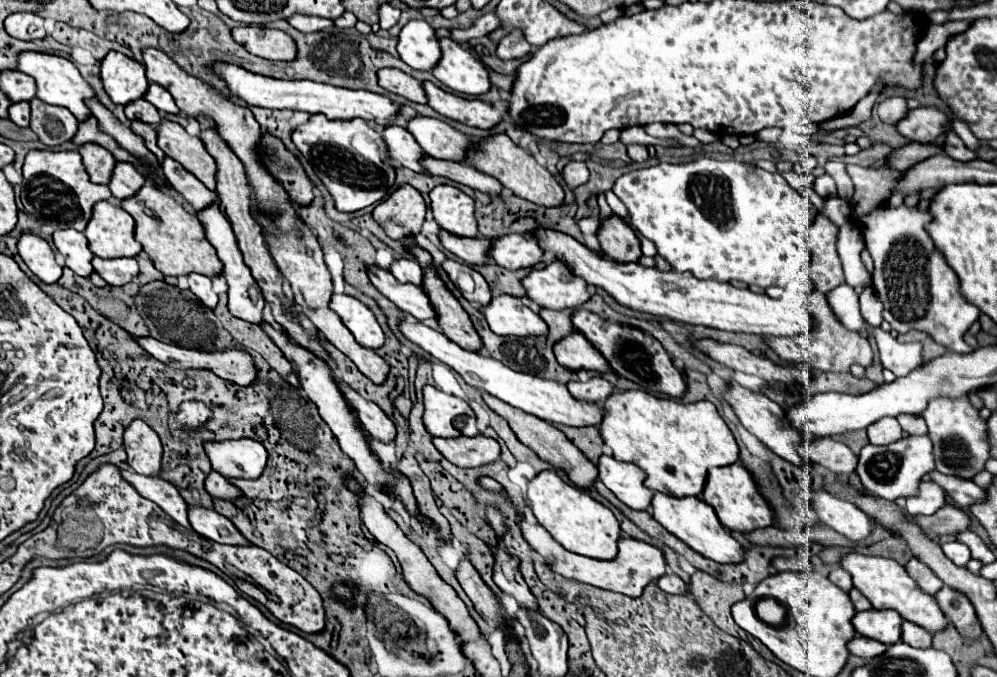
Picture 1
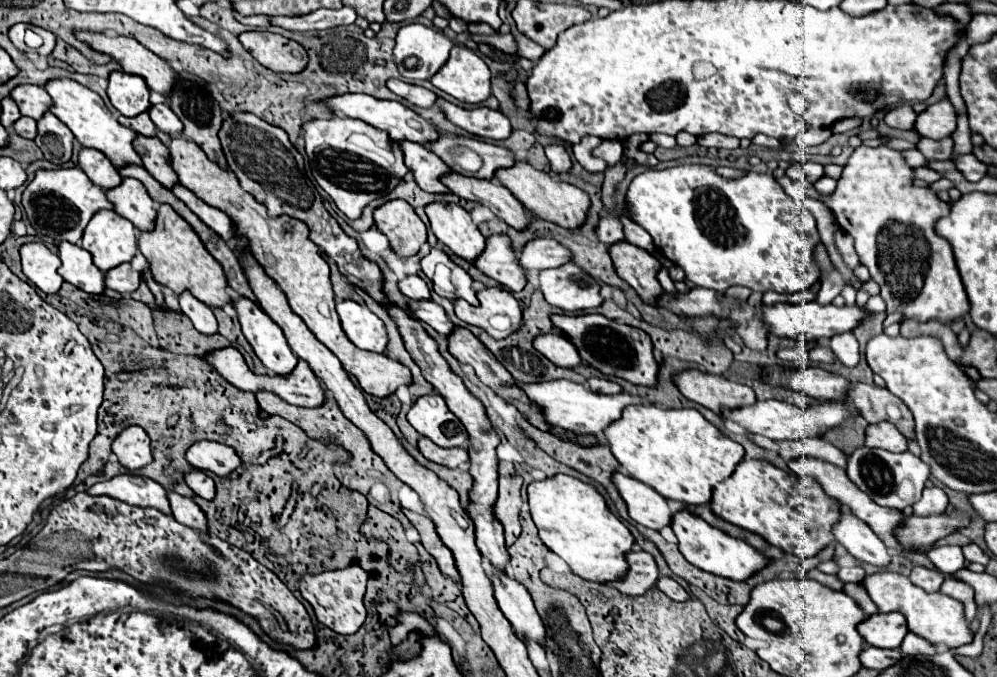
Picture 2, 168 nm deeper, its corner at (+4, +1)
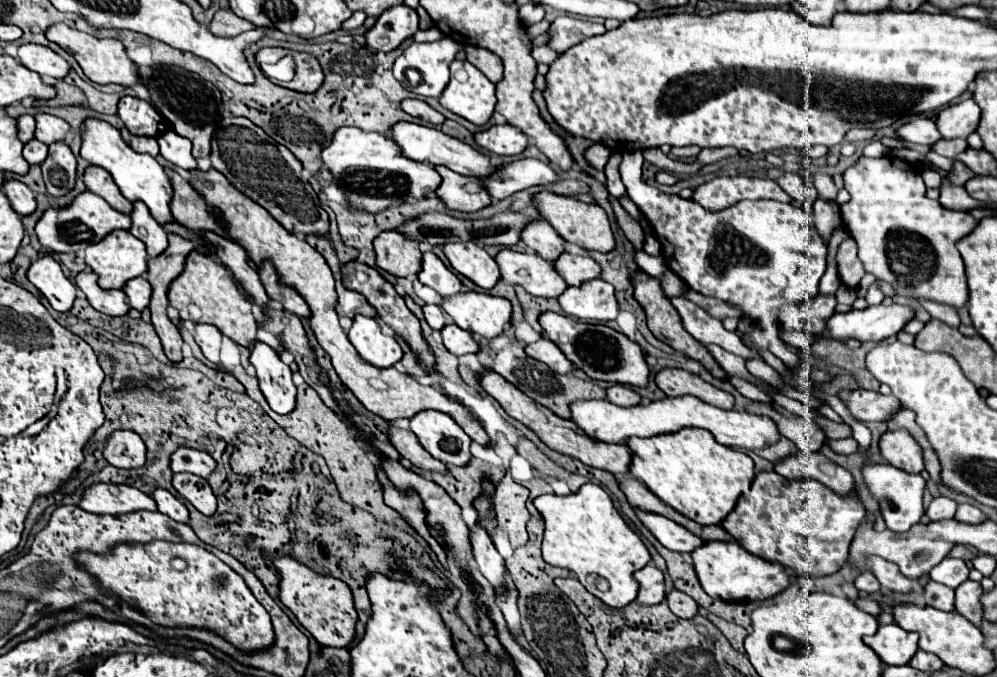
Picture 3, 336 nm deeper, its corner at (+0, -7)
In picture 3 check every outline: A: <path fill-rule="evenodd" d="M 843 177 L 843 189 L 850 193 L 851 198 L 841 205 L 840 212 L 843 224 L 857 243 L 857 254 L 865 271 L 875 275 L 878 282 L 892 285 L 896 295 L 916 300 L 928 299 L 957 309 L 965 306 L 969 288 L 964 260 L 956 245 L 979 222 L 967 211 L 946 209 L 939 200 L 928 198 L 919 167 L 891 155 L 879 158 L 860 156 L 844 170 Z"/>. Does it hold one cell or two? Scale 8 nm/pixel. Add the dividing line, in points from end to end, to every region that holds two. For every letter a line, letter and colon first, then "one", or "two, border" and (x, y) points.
A: one

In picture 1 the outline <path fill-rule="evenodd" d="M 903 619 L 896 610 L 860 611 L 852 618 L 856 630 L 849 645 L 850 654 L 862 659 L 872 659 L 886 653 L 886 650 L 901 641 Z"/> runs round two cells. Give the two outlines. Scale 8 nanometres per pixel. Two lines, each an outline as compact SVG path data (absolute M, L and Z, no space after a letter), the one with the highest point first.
M896 610L860 611L852 618L852 624L857 634L882 642L882 645L893 646L901 641L903 619Z
M856 633L847 648L849 648L851 655L867 660L885 654L889 646Z

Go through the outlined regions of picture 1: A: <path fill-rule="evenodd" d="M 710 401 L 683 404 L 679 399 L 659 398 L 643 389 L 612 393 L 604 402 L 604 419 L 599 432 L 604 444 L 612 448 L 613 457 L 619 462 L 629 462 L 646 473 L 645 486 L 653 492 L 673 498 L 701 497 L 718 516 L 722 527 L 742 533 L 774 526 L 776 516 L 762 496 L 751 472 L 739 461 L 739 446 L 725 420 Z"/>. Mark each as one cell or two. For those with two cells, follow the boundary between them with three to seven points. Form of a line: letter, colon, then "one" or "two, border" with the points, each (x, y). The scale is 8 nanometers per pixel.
A: two, border (738, 461), (729, 465), (712, 468), (708, 472), (701, 496)

